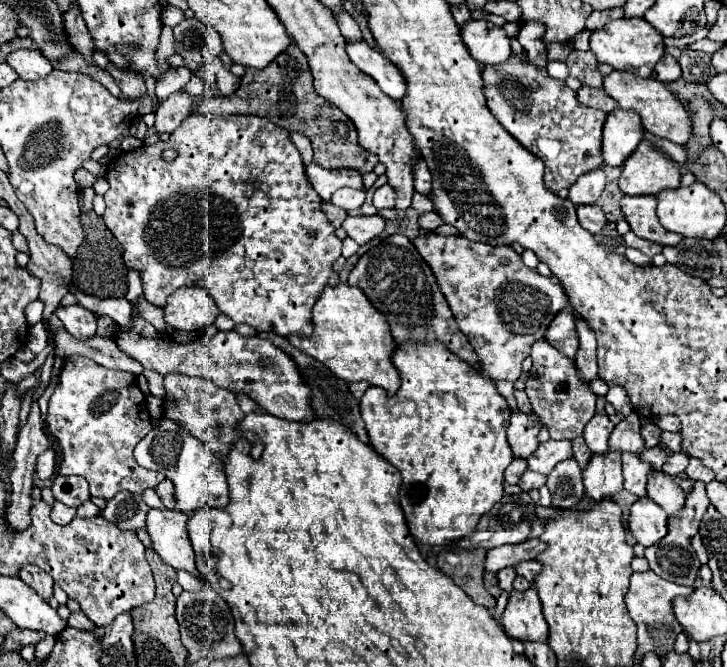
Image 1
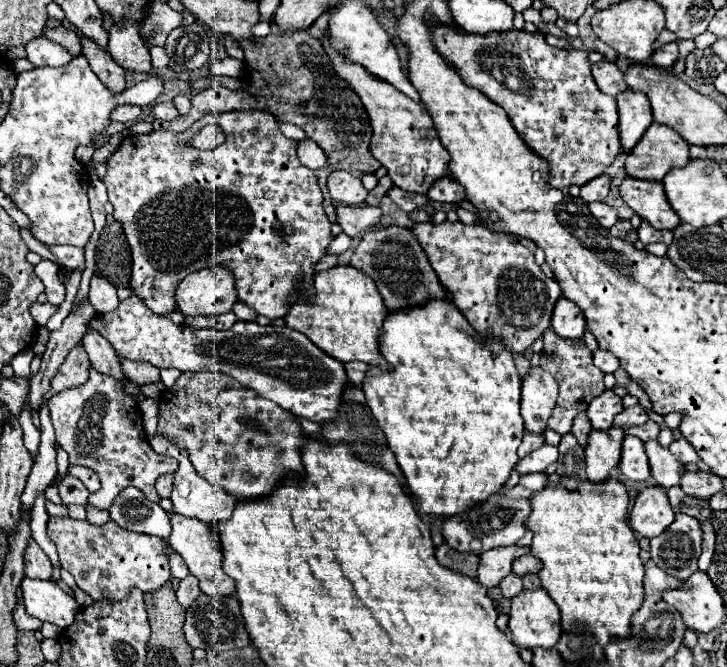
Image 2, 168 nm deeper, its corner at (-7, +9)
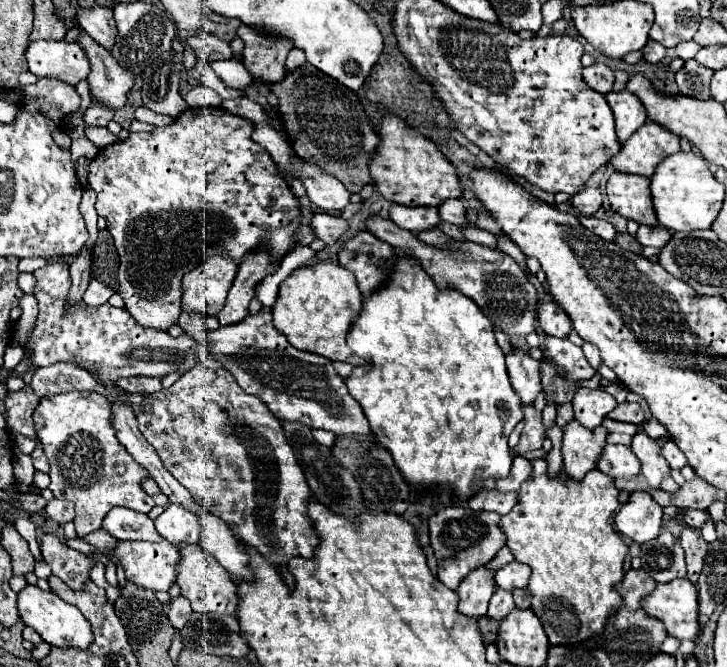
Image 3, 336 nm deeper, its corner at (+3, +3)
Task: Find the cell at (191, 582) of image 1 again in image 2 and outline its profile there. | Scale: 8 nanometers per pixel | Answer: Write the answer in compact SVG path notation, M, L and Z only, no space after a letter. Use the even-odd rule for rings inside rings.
M188 575L184 581L180 581L180 587L178 587L176 595L178 595L178 603L180 603L184 609L186 609L188 605L192 605L192 603L198 599L198 595L200 595L200 587L198 587L198 583L196 583L196 577L194 577L194 575Z

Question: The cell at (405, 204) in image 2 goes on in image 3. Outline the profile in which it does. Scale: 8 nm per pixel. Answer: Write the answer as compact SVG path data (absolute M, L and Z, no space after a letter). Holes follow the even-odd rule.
M390 205L390 219L404 229L410 231L422 231L436 227L442 219L438 217L436 207L406 207L406 205Z

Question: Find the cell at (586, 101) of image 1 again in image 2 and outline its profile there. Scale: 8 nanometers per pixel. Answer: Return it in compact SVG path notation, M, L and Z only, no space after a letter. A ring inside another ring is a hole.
M602 59L600 63L592 65L592 75L594 75L594 81L596 81L596 85L600 87L602 93L618 95L618 93L622 93L624 89L628 89L628 85L626 85L626 81L624 81L624 75L622 75L622 71L616 67L614 61Z

